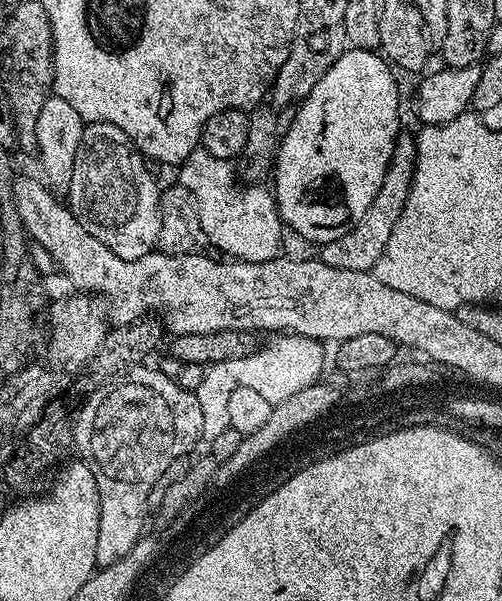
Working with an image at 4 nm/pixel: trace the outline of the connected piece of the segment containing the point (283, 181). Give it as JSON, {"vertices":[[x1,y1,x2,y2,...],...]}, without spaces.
{"vertices":[[345,49,326,69,326,73,321,79,316,80,314,89,295,108,296,116,292,119,292,124,288,127,288,132,283,132,278,143,278,150,274,160,274,179,276,175,276,187,274,186,274,198,276,200,276,210,280,213,281,224,292,231,297,231,304,239,309,239,315,245,323,245,334,241,334,237,342,237,342,233,347,233,352,226,370,209,370,201,378,197,378,189,382,189,382,177,386,177,386,169,390,165,390,157,394,153,396,139,402,134,400,127,400,87,396,84,397,72,391,63,384,58,383,54,376,51,362,51,359,49]]}

